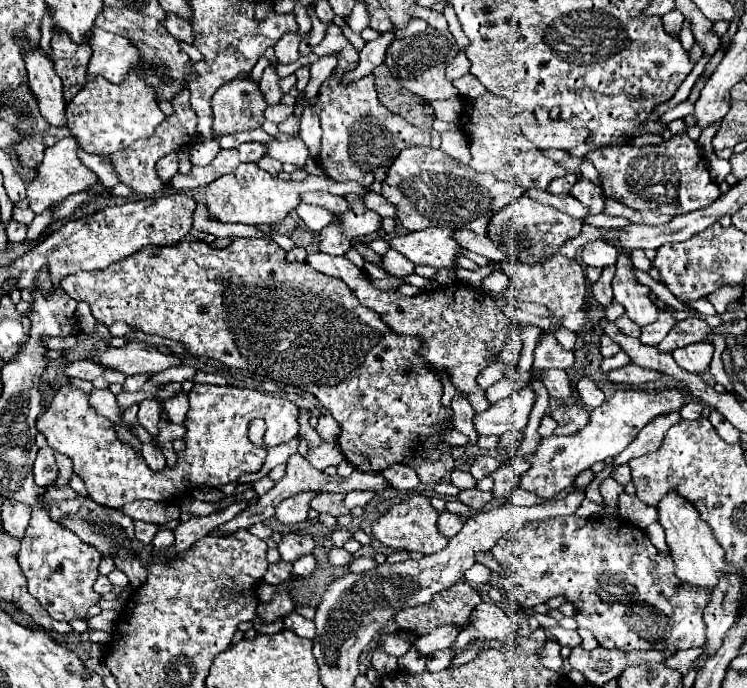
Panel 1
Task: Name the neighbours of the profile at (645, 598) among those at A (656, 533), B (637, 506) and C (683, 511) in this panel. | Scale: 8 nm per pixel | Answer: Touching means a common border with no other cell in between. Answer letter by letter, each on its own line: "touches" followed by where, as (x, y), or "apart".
A: touches (653, 543)
B: touches (632, 522)
C: touches (681, 579)

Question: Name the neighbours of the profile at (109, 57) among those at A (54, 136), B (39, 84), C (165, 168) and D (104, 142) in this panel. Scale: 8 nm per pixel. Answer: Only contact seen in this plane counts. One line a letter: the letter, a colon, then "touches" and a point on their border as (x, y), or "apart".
A: apart
B: apart
C: apart
D: touches (112, 82)

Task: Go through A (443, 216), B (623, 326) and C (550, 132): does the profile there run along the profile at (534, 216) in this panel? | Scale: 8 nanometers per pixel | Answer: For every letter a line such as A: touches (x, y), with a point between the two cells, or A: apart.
A: touches (500, 208)
B: apart
C: apart

